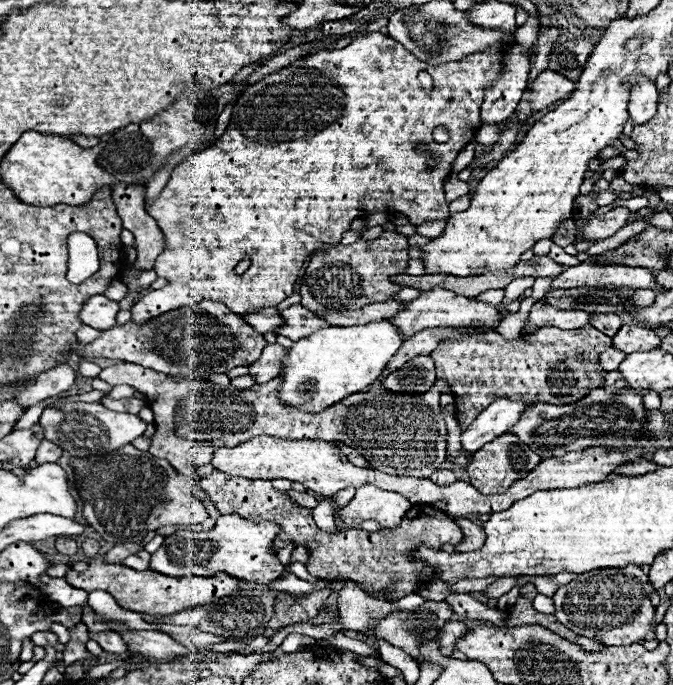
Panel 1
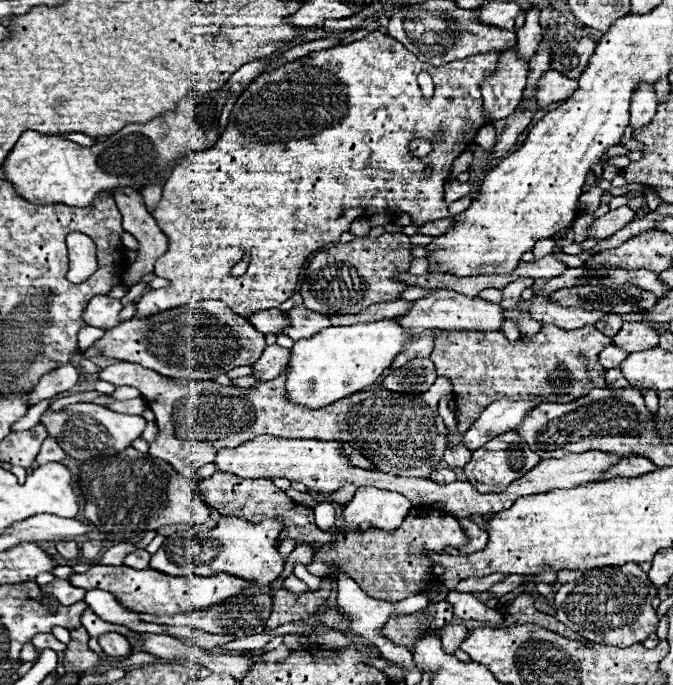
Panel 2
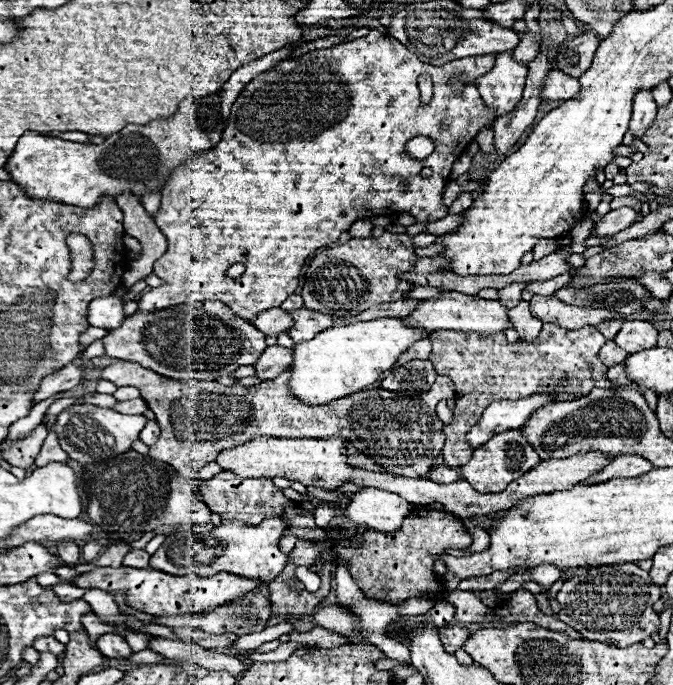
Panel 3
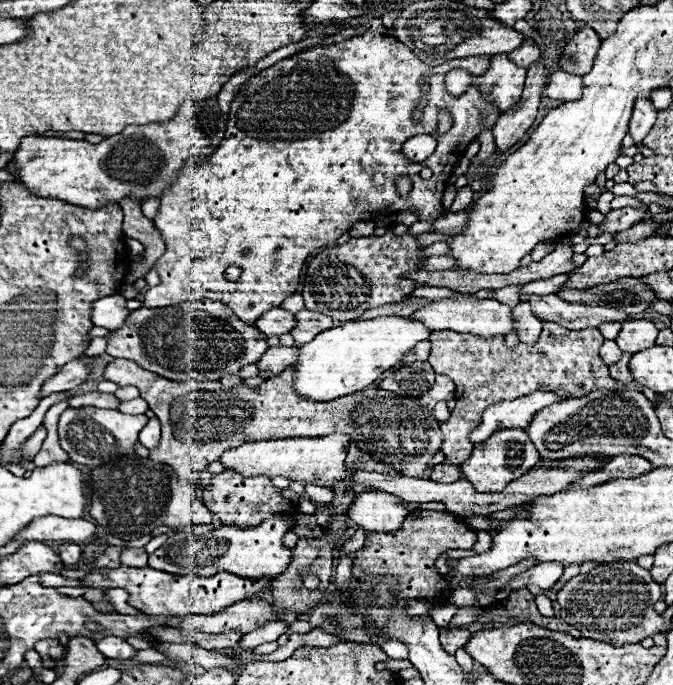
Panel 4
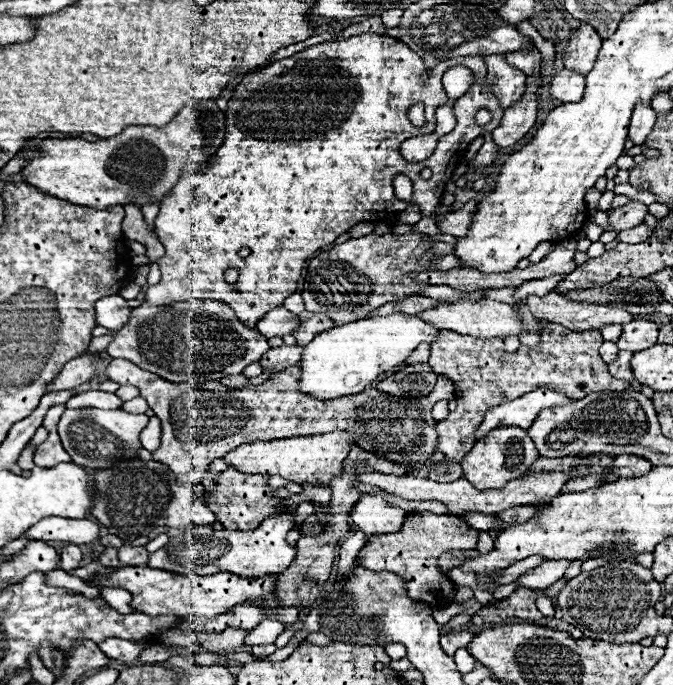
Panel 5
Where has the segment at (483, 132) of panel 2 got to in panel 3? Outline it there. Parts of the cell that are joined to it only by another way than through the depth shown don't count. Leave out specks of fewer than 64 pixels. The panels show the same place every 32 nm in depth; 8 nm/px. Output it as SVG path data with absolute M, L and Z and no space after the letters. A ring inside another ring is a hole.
M482 128L476 136L476 142L478 142L482 154L486 154L486 156L492 154L494 152L494 132L492 132L492 128Z

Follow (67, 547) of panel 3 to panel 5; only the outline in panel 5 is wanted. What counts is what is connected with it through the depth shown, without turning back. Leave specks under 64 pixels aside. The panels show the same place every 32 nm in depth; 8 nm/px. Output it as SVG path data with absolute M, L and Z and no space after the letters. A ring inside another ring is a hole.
M66 546L62 548L62 554L60 554L60 568L66 570L66 572L72 572L76 568L82 566L82 552L78 546Z

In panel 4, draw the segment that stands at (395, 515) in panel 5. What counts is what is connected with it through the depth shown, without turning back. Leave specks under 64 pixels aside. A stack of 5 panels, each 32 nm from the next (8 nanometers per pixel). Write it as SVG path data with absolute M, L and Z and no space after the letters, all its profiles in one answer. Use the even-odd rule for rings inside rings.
M360 492L348 510L348 516L366 534L396 532L402 528L408 510L400 506L400 498L388 492Z

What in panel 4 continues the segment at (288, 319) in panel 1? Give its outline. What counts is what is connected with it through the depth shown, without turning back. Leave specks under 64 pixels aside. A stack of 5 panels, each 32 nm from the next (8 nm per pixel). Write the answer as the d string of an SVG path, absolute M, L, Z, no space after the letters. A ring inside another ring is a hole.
M300 310L294 314L298 320L298 326L290 332L296 340L296 346L306 344L308 340L314 340L314 336L318 332L322 332L324 328L332 328L334 320L330 316L324 316L320 312L312 312L312 310Z

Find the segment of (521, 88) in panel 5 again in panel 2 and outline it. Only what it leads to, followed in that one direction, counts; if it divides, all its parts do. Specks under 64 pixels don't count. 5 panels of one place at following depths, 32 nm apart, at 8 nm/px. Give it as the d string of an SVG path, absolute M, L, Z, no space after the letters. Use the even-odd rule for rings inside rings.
M514 50L500 53L496 72L480 84L484 108L492 122L510 116L516 110L526 86L526 74L528 62L518 60Z

